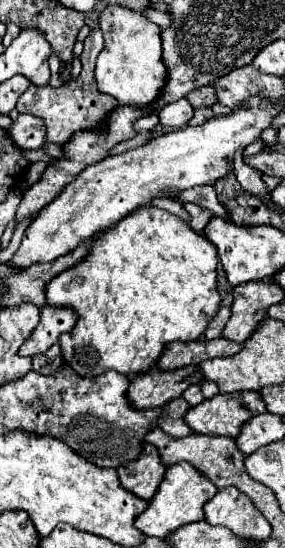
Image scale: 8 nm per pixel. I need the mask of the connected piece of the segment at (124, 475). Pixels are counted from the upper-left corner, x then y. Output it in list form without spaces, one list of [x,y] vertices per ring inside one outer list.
[[[152,444],[142,448],[142,454],[128,462],[126,466],[118,468],[120,484],[142,500],[150,500],[166,472],[166,466],[160,462],[158,450]]]

